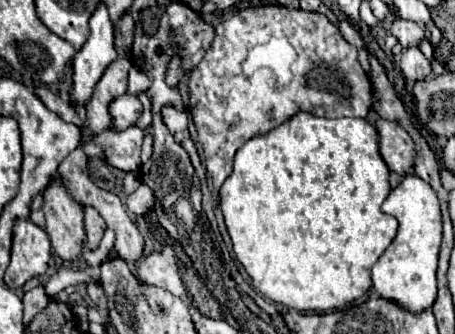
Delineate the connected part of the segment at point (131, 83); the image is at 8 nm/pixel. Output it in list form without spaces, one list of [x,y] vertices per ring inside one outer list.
[[[132,68],[132,70],[130,70],[130,76],[128,76],[128,94],[138,96],[140,92],[146,92],[148,88],[150,88],[148,76],[146,76],[142,70]]]

